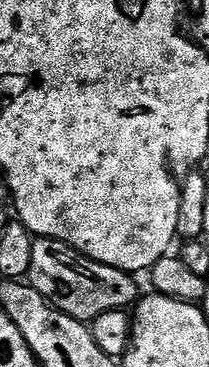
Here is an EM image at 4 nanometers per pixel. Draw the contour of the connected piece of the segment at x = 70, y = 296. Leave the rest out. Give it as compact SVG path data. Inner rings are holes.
M35 238L29 285L41 292L49 305L65 312L65 316L73 316L78 322L89 324L105 312L134 307L141 297L141 289L135 281L126 270L89 260L64 242Z

